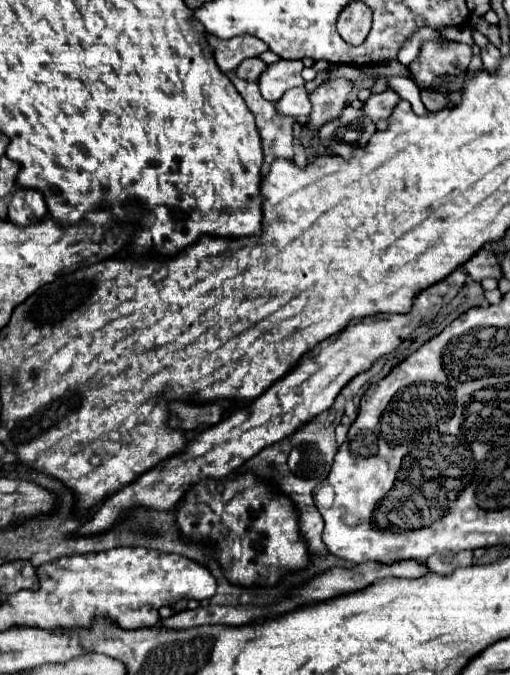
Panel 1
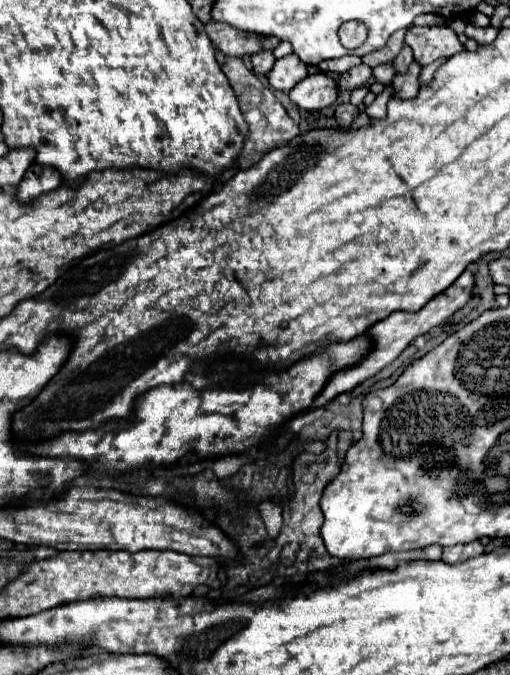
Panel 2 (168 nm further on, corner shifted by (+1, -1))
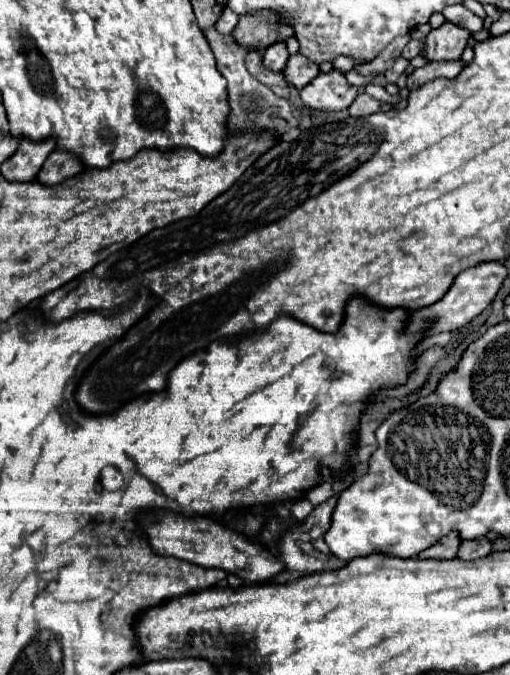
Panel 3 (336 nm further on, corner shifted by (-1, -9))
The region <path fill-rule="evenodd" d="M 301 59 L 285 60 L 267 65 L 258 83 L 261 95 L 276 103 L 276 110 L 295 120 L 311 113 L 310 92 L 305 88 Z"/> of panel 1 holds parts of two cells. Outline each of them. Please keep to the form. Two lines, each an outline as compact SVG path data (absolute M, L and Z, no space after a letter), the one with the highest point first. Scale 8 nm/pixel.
M280 59L267 65L267 69L258 80L261 95L276 103L285 95L285 92L305 85L306 82L301 75L303 68L301 59Z
M304 85L295 87L276 102L276 110L284 115L291 116L295 120L300 116L307 116L311 113L310 92Z

